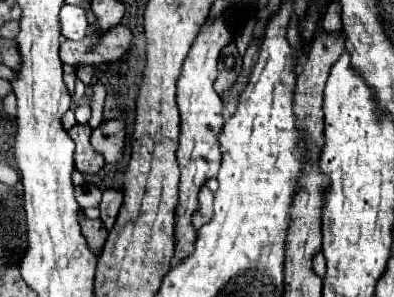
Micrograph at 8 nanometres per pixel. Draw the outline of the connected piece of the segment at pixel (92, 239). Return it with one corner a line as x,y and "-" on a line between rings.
82,216
80,224
82,224
82,236
86,236
86,242
90,244
90,250
94,254
100,254
104,242
106,242
106,236
108,236
108,230
104,228
102,220
88,220
86,216

